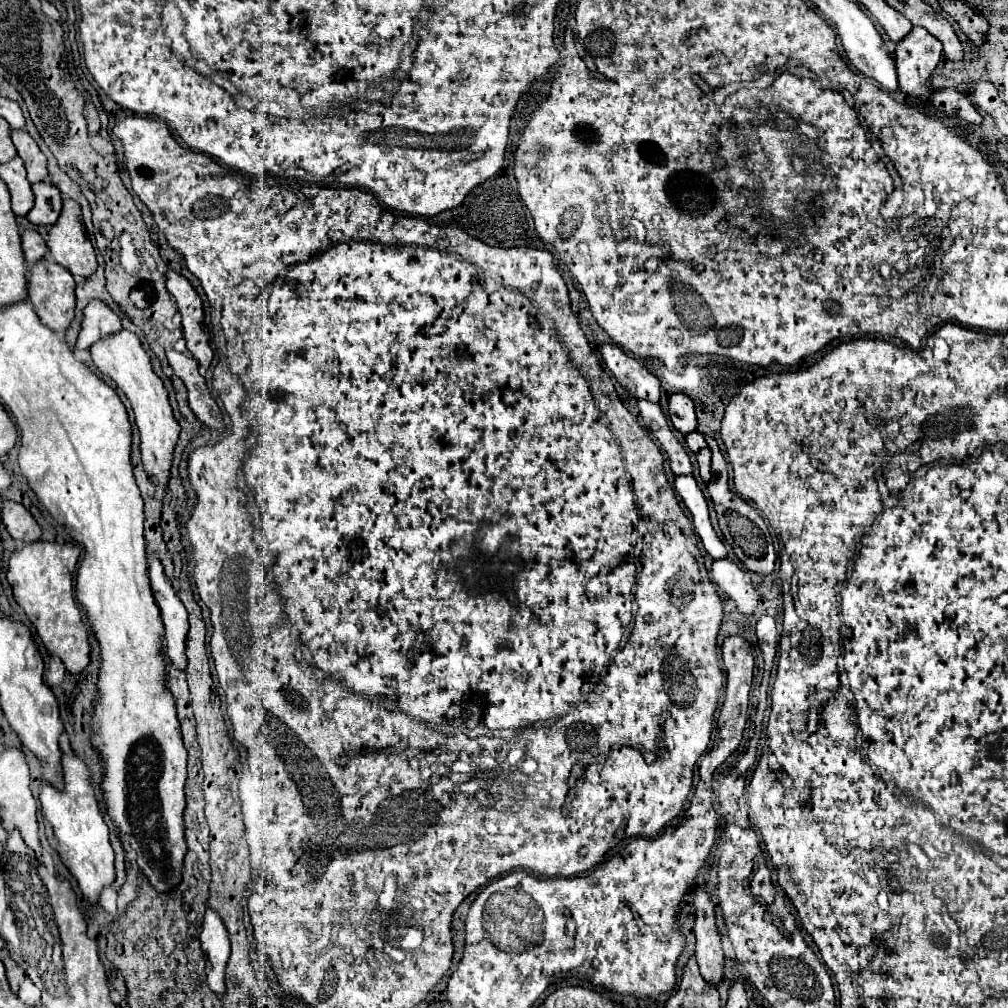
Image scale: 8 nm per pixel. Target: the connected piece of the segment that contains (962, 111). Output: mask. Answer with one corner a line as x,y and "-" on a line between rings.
962,97
960,105
964,105
964,107
960,107
958,111
948,111
948,113
956,115
956,117
960,117
960,119
968,121
968,123
976,123
976,125
978,125
978,123
982,123
982,115
976,111
976,107
970,103
970,99
968,99
968,97

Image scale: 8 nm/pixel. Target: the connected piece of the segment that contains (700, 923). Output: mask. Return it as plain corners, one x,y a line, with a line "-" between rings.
696,889
694,909
696,909
696,925
694,925
696,961
700,965
702,977
710,983
718,983
722,977
724,955
720,949
720,935
716,929
714,905
710,903
710,897
702,889

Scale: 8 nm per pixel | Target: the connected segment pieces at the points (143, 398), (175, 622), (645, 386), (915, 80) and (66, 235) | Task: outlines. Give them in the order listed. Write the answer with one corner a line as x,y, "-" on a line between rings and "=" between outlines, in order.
122,329
116,335
108,335
100,341
96,341
92,347
92,361
98,367
98,371
106,377
110,377
118,389
122,389
132,405
136,427
140,431
140,449
142,449
142,461
144,469
152,477
152,481
166,485
170,475
170,463
172,463
172,449
180,435
180,425
174,419
172,407
168,403
168,393
164,389
162,379
154,373
152,361
148,353
144,351
140,339
136,333
=
150,553
148,557
148,579
152,587
152,595
156,599
156,605
160,609
160,617
164,623
164,637
168,641
168,657
172,663
180,669
186,667
186,655
184,655
184,641
188,635
188,615
174,593
170,579
164,575
164,567
156,553
=
604,343
600,347
602,359
606,367
612,371
616,381
636,399
658,401
660,397
660,381
636,359
626,355
620,347
612,343
=
922,27
912,31
896,45
894,61
900,89
912,97
928,99
928,79
942,55
942,43
=
64,199
62,213
48,231
46,245
52,259
64,265
74,277
84,279
96,271
94,247
86,237
82,209
76,199

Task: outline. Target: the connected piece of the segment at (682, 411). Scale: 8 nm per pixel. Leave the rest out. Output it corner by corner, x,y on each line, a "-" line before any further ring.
674,393
668,399
668,411
670,411
670,421
672,425
688,435
692,431
696,431
696,415
694,415
694,403
688,395
684,393

